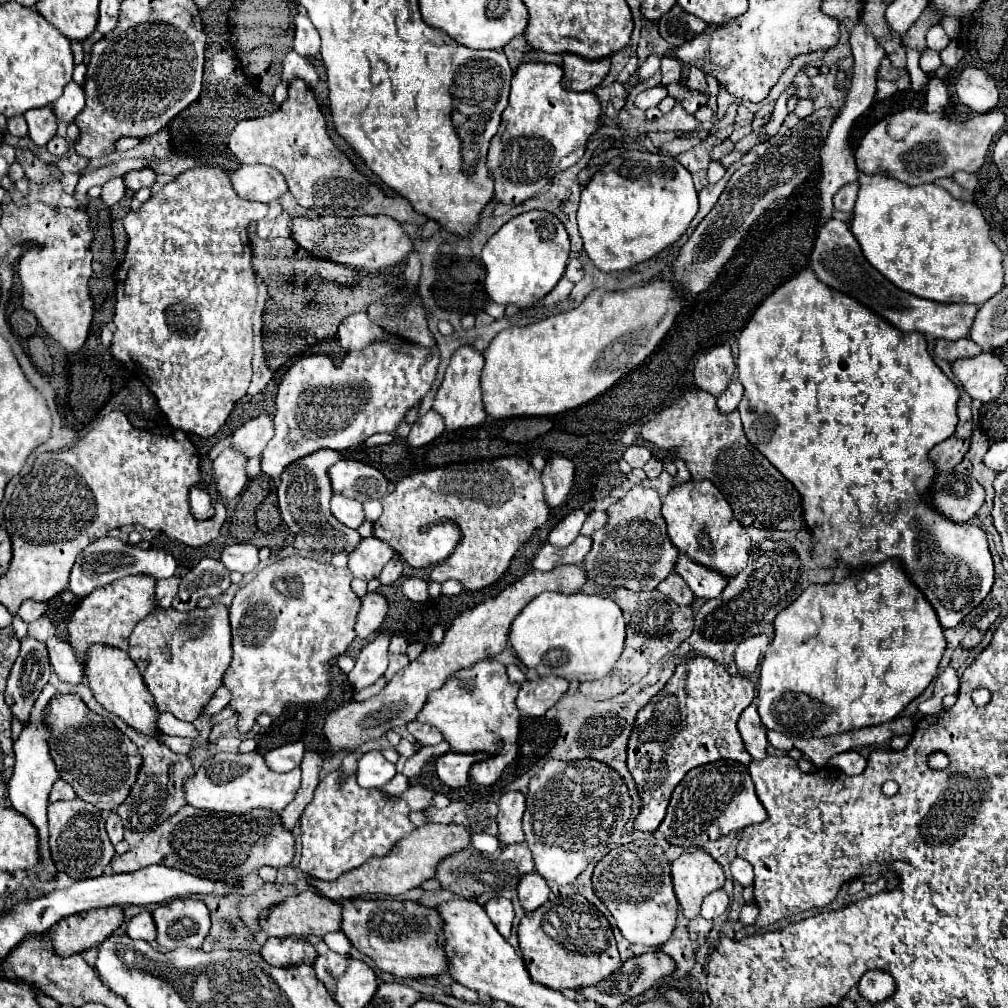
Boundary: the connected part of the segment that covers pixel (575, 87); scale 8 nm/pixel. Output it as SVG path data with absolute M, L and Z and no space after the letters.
M575 54L563 56L563 86L573 92L591 92L609 72L609 58L591 62Z

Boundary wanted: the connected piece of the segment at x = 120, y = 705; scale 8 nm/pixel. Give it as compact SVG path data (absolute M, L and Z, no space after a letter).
M95 644L91 650L87 650L87 658L83 658L83 670L85 670L85 680L87 680L93 696L97 698L99 704L103 704L105 710L117 714L131 728L135 728L137 732L141 732L149 738L155 738L159 734L159 728L155 726L155 718L159 712L153 702L153 696L147 690L143 676L139 674L137 666L131 662L131 658L125 650L115 650L111 646L107 648L107 646Z

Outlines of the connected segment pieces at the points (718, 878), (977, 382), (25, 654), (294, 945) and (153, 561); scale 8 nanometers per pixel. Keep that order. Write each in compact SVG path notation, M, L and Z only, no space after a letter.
M691 848L671 862L671 882L685 918L695 918L707 894L725 884L721 866L703 850Z
M987 352L975 358L961 358L953 364L953 374L961 382L963 390L981 402L995 400L1007 384L1005 364Z
M29 636L23 638L21 652L11 668L5 690L5 702L13 718L17 718L23 726L27 724L27 718L31 718L31 706L35 706L35 698L49 682L49 672L51 664L45 644Z
M285 936L285 938L267 938L261 948L265 962L273 966L293 966L293 964L313 964L317 958L315 948L307 938Z
M103 536L103 538L97 538L95 542L91 542L91 546L87 546L85 550L79 552L79 558L75 560L75 566L71 570L69 590L77 598L85 598L95 588L103 588L103 586L107 586L107 584L111 584L119 578L125 578L125 576L145 574L145 576L151 576L151 578L159 580L159 578L171 578L175 574L175 570L177 570L177 562L165 550L145 550L141 546L133 546L129 542L123 542L121 538Z

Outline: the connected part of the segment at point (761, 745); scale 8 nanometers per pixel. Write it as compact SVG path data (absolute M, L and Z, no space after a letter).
M755 702L751 706L747 706L747 710L739 716L739 734L745 742L747 752L755 760L763 760L767 756L767 752L765 752L767 750L767 730L759 718Z

